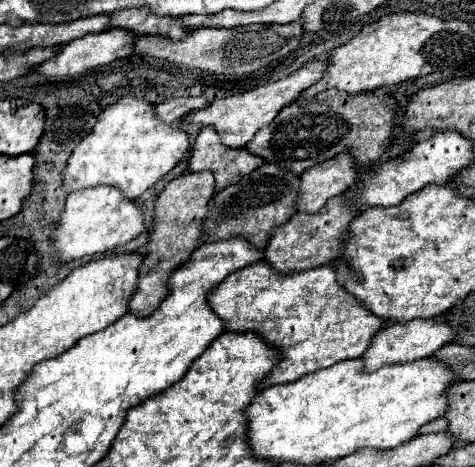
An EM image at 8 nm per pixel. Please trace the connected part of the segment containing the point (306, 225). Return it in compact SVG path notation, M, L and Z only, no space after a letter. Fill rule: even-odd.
M335 196L333 200L329 200L327 208L321 208L321 212L317 214L295 212L291 220L285 222L285 226L275 228L269 244L263 250L263 260L267 260L279 274L291 274L297 270L309 270L329 264L341 254L341 238L347 232L347 226L355 218L355 214L359 214L359 210L355 210L353 202L343 196Z

